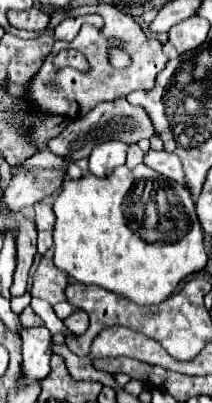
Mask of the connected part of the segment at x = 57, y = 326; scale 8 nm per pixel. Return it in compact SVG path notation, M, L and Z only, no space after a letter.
M32 299L32 309L34 309L34 313L44 321L44 325L50 329L50 333L62 333L64 337L76 337L74 333L70 333L66 327L64 327L64 323L56 317L56 313L54 313L54 309L52 309L52 305L50 303L46 303L46 301L42 301L42 299Z

